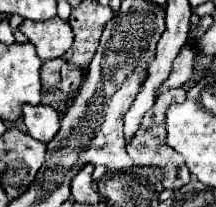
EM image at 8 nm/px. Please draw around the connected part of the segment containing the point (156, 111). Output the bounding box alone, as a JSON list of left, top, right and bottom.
[127,85,191,189]

